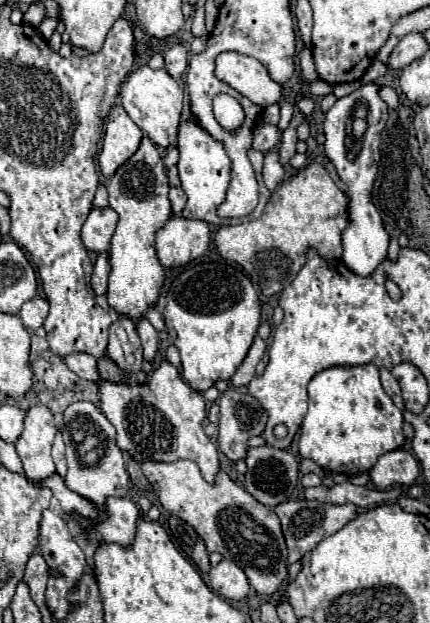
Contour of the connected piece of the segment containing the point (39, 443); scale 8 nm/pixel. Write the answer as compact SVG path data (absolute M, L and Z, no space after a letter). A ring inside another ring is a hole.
M34 406L26 412L24 432L16 442L16 450L30 480L42 480L56 472L54 462L50 458L50 448L56 432L58 428L48 408Z

